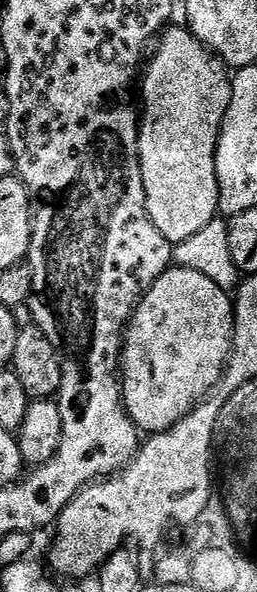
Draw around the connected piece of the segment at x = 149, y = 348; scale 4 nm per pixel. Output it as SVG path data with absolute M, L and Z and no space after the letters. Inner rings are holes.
M170 266L146 291L125 329L119 364L125 408L138 429L156 433L174 427L217 386L233 349L234 310L235 303L230 292L203 277L203 273L195 273L195 269L186 267Z

